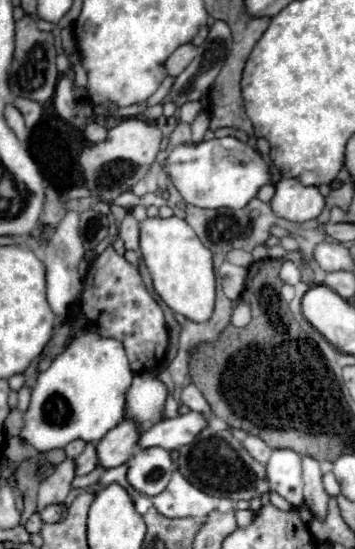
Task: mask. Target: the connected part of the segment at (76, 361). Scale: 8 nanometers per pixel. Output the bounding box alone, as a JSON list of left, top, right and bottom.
[22,331,132,451]

